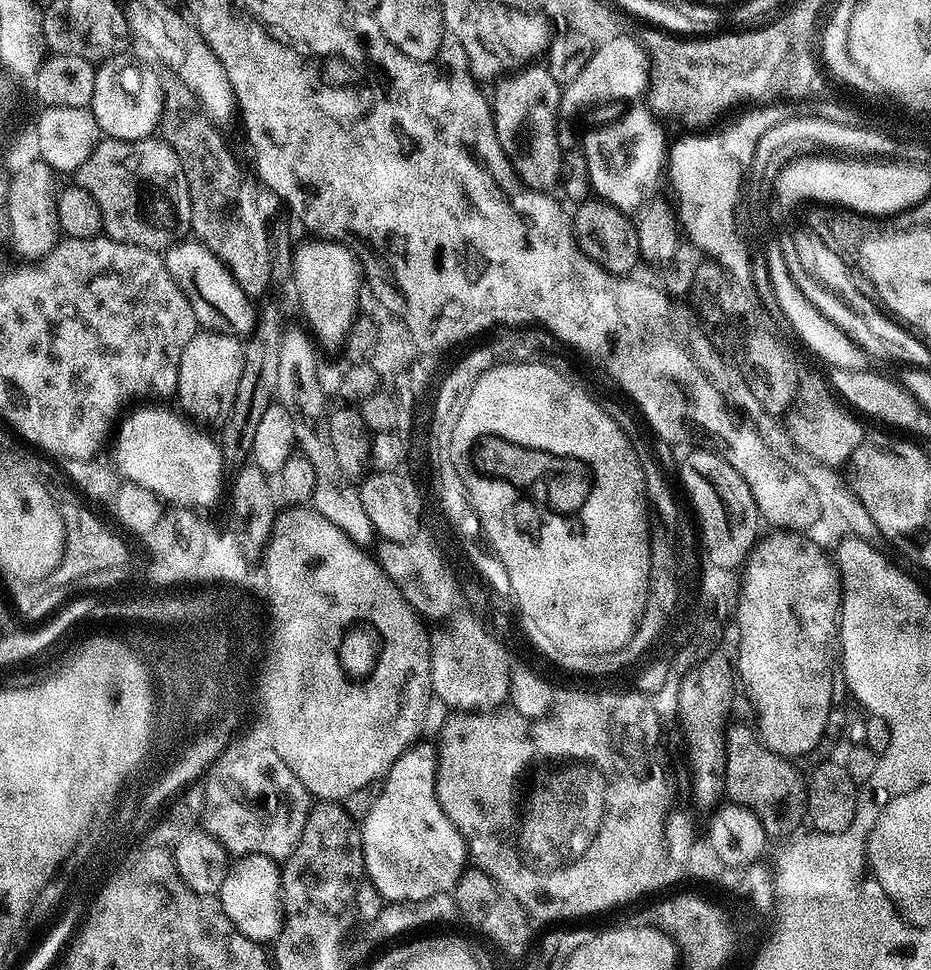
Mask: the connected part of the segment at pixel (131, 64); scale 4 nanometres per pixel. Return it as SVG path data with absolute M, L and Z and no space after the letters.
M121 54L105 60L96 69L94 78L94 98L90 105L94 118L98 122L101 133L114 140L147 140L160 127L162 118L162 86L160 85L160 72L157 69L147 68L139 64L132 54Z

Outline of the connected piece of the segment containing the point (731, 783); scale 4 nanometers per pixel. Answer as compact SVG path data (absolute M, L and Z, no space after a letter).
M751 723L727 725L724 733L724 792L731 803L742 806L762 822L769 838L791 837L796 827L806 820L808 785L791 759L771 752Z

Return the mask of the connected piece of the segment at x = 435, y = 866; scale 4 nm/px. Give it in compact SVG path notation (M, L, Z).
M424 743L413 744L398 758L398 762L394 762L394 766L380 784L378 802L374 802L374 810L366 814L360 828L367 879L388 902L398 900L418 902L422 898L434 898L434 894L452 892L470 860L467 842L454 826L454 822L446 818L438 802L436 793L437 745Z

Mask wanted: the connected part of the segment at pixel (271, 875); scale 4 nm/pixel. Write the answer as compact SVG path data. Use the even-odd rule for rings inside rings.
M262 854L233 859L228 866L226 882L222 882L222 890L218 893L222 910L226 910L226 918L230 918L230 922L234 922L236 929L246 934L246 938L255 940L261 946L275 941L284 925L284 901L280 894L281 871L277 861Z

